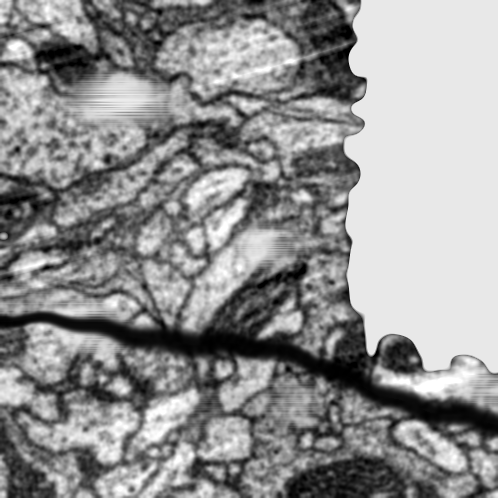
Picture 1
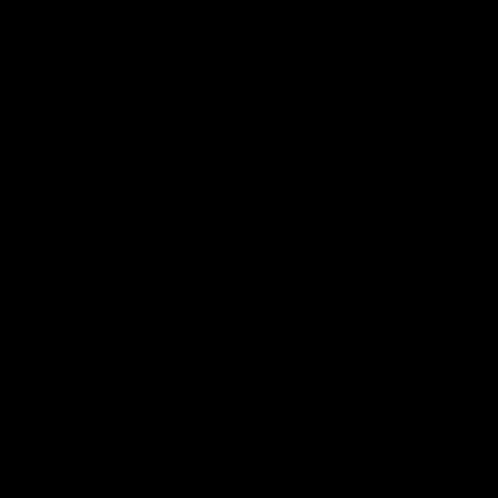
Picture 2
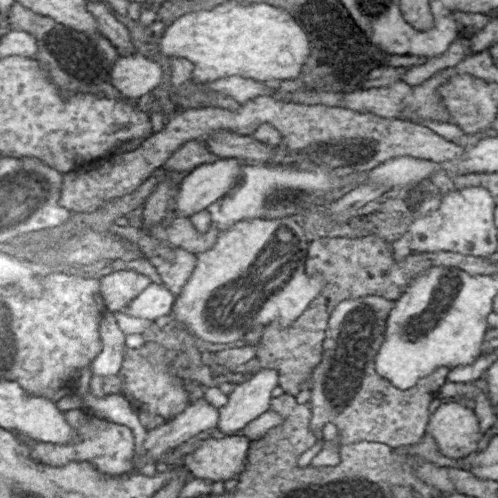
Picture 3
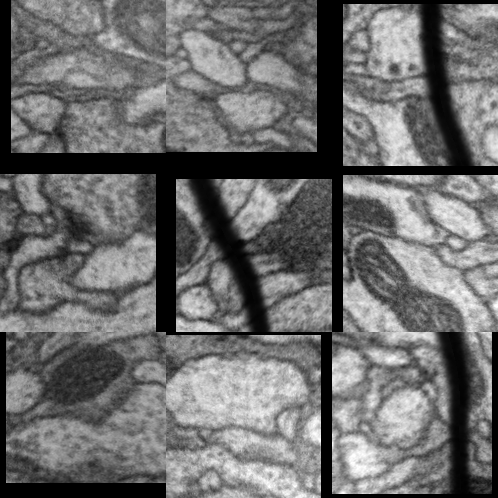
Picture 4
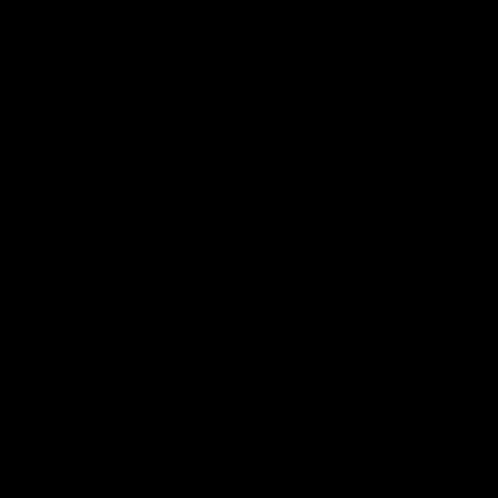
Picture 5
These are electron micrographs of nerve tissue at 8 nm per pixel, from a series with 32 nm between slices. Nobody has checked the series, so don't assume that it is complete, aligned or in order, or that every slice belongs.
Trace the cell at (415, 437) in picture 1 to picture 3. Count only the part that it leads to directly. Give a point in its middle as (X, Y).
(432, 474)

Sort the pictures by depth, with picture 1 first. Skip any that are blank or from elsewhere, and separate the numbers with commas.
1, 3, 4

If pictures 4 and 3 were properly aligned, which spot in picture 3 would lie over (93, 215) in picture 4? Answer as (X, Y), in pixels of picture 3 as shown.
(55, 371)

